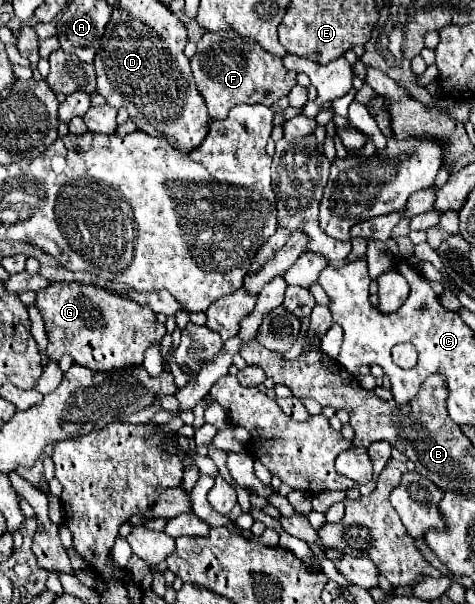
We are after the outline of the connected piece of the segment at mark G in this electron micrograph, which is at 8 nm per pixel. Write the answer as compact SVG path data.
M50 283L46 289L40 289L36 293L34 305L38 307L44 319L48 335L44 355L56 363L66 353L74 359L76 365L82 365L92 371L138 367L144 361L144 351L150 345L160 343L166 335L166 327L156 321L154 311L150 307L138 305L136 301L118 295L112 289L104 289L92 283Z

